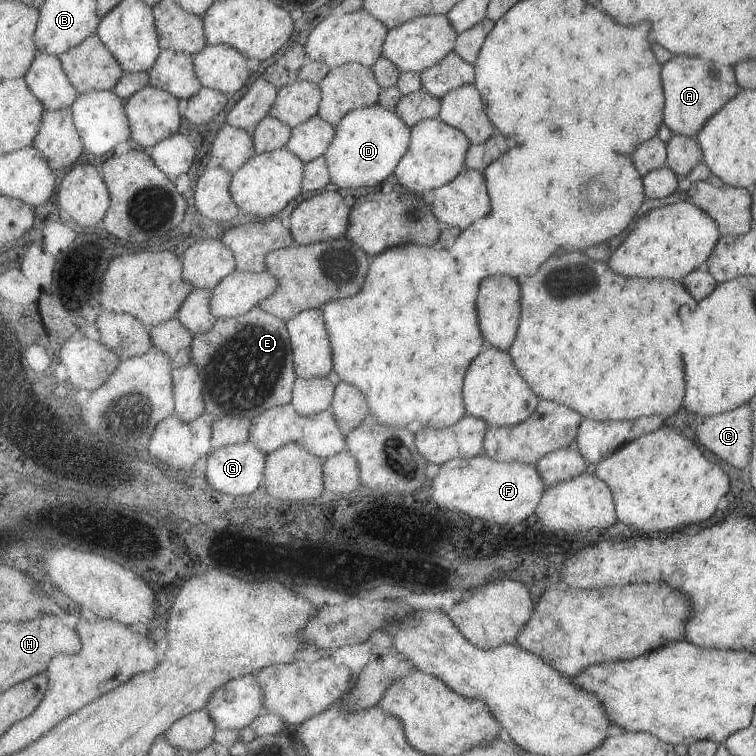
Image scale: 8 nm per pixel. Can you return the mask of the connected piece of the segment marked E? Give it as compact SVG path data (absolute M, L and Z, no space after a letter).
M259 305L245 315L232 317L228 320L217 319L212 332L195 335L192 343L192 363L200 369L201 376L205 380L206 412L211 412L214 418L215 416L217 418L223 418L223 416L255 418L273 406L292 403L293 396L291 394L293 394L293 386L297 382L298 374L295 368L288 321L267 313Z

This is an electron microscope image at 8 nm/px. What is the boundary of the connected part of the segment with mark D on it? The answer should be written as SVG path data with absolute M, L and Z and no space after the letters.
M377 103L349 112L336 127L336 139L325 154L332 176L332 188L359 193L365 188L392 180L411 143L412 127L396 110L389 110Z

